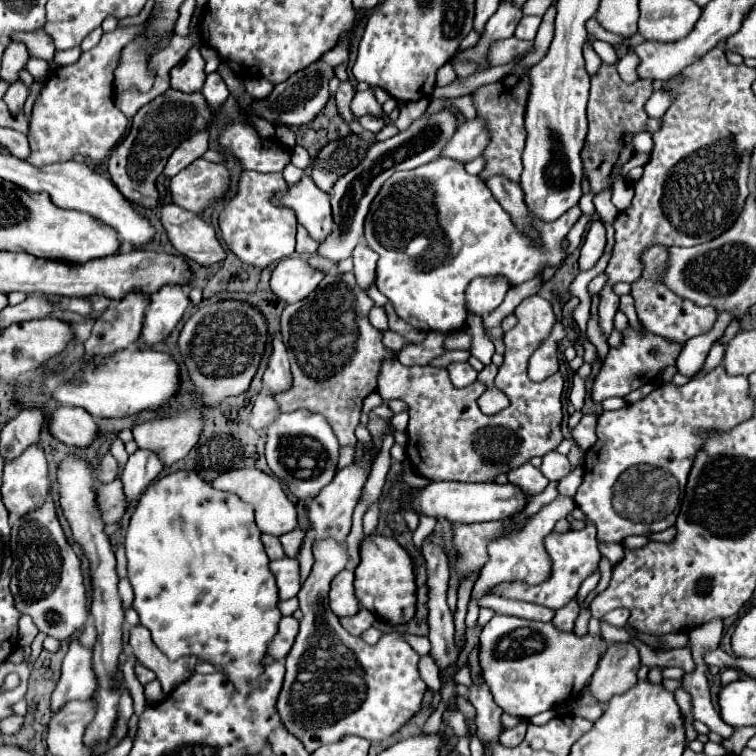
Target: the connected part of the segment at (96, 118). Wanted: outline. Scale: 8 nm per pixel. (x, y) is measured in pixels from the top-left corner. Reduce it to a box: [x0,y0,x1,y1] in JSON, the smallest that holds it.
[24,25,140,165]

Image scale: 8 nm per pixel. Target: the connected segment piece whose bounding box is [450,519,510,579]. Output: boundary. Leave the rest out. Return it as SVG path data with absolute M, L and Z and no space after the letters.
M510 519L454 527L454 545L458 549L458 559L450 561L450 567L460 571L460 579L472 571L482 571L488 561L488 543L502 537L502 529L508 521Z

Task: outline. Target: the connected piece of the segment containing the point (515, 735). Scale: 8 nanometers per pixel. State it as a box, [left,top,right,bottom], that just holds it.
[500,717,530,747]

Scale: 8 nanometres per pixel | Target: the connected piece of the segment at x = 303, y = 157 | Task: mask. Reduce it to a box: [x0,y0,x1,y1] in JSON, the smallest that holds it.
[290,147,310,169]

